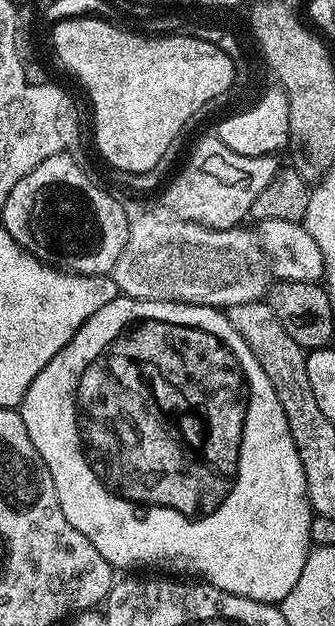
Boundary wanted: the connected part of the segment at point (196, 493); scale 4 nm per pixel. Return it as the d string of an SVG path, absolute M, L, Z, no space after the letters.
M118 295L117 299L107 302L103 310L95 310L95 314L91 314L91 318L87 318L87 322L83 322L81 329L73 335L73 340L67 342L67 346L63 346L63 350L59 350L59 354L55 354L55 358L51 358L51 362L43 366L43 370L39 370L35 382L31 382L23 398L19 411L23 418L23 426L27 426L27 434L31 434L31 442L35 442L35 450L39 450L47 470L51 470L51 482L55 482L55 494L59 494L59 506L63 506L67 522L71 522L71 526L75 526L75 530L79 530L79 534L83 534L83 538L87 538L87 542L91 542L91 546L95 546L95 550L99 550L103 558L107 558L113 569L162 568L165 571L162 573L165 574L184 574L189 578L200 578L204 583L215 586L227 594L239 594L255 602L275 605L280 605L281 600L287 598L287 594L291 594L295 582L299 582L299 574L303 574L303 566L311 551L309 531L313 528L313 520L315 521L315 513L309 505L307 478L303 478L303 462L299 462L299 450L295 450L295 438L291 438L291 426L287 426L287 414L283 414L283 406L279 406L279 398L275 394L275 386L271 386L271 378L263 374L263 366L259 366L255 354L251 354L251 346L243 342L239 330L231 326L229 317L224 311L209 308L205 304L179 304L176 300L136 300L130 296Z

